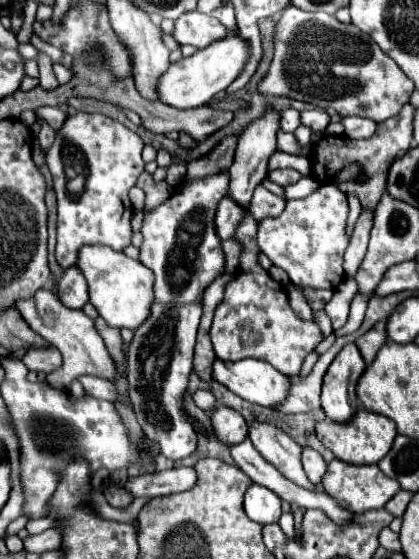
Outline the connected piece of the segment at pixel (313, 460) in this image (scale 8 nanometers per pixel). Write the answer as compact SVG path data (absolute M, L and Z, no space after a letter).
M304 448L302 450L302 466L312 484L320 484L324 472L326 472L326 462L324 458L314 450L314 448Z

